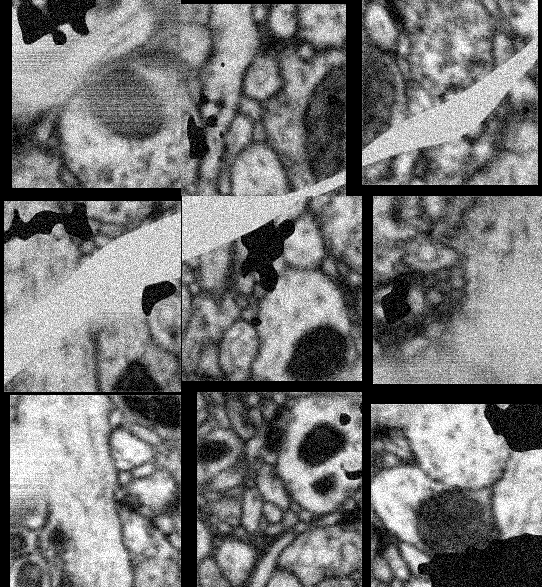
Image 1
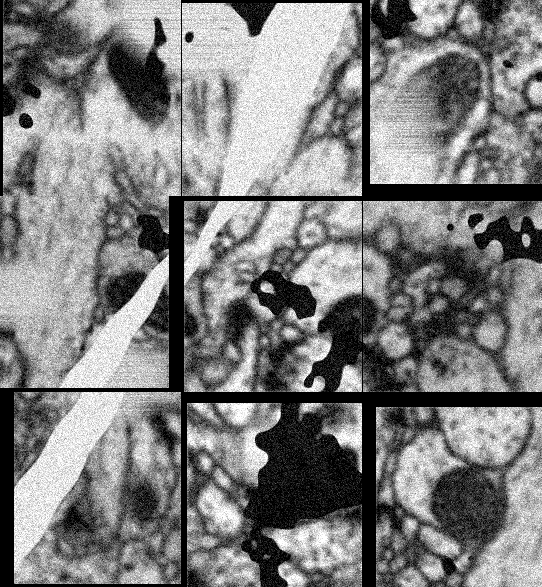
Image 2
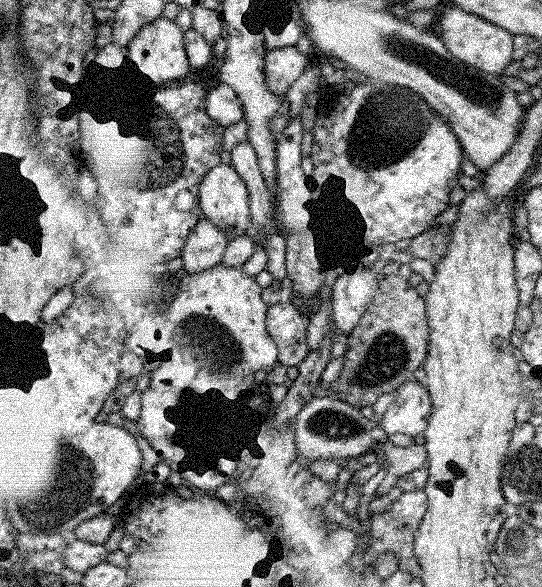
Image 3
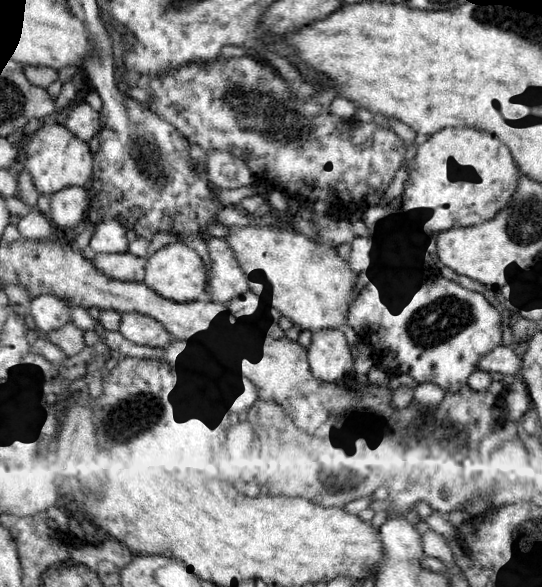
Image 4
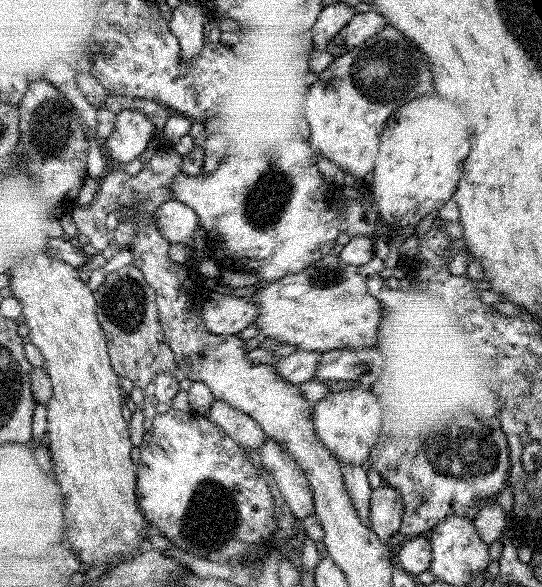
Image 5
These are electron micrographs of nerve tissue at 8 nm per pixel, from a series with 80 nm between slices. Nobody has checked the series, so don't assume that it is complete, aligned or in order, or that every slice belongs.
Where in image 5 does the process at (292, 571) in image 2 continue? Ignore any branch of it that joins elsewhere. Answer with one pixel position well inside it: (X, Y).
(187, 22)

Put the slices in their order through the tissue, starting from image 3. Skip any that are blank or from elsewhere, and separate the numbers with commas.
3, 1, 2, 5, 4

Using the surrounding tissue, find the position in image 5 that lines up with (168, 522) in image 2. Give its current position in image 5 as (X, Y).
(80, 105)

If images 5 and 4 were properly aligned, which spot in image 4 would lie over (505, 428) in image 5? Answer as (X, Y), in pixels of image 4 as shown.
(153, 108)

